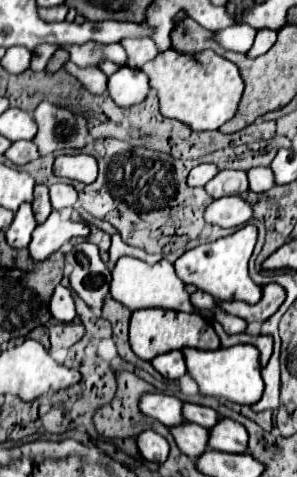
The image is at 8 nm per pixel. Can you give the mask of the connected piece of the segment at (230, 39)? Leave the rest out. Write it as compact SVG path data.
M232 24L230 28L224 28L222 32L214 32L214 40L224 48L232 52L248 52L252 48L256 30L248 24Z

